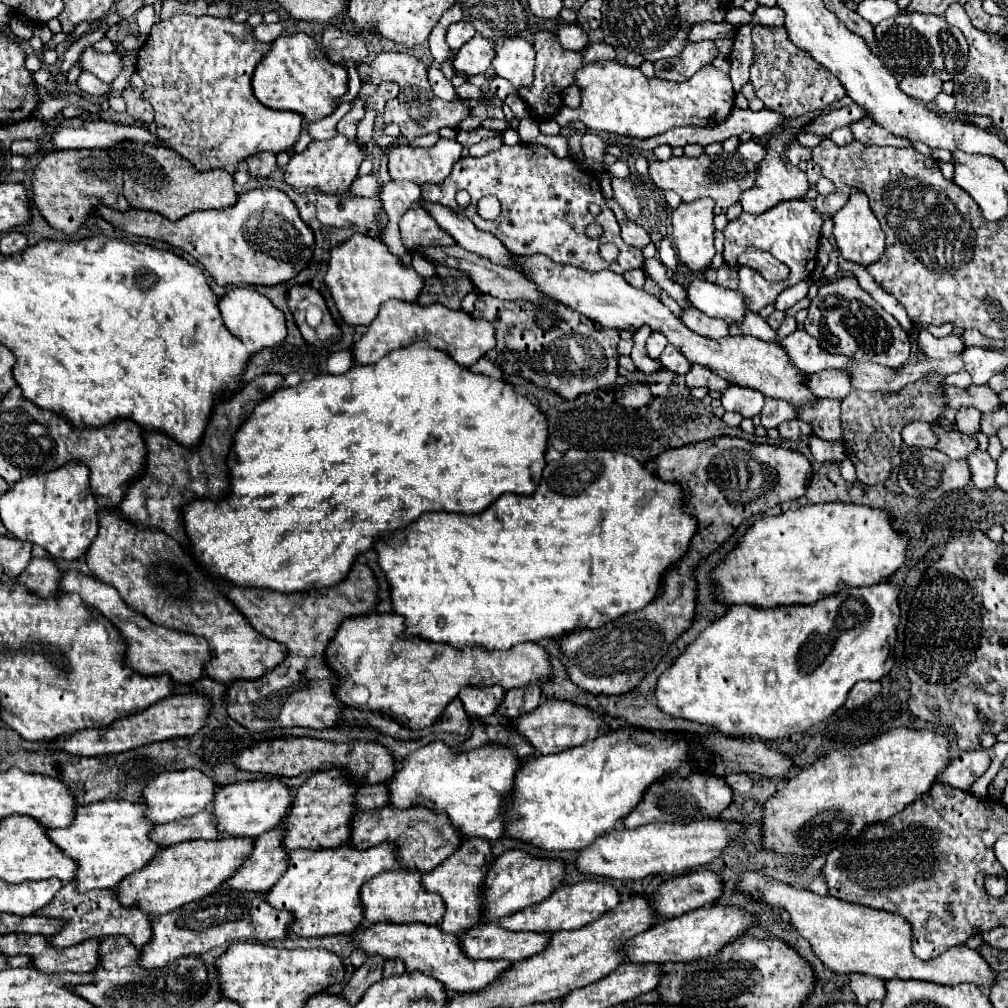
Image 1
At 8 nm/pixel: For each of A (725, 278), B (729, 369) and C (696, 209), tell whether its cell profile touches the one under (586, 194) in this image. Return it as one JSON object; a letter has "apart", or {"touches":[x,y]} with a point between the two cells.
{"A":"apart","B":{"touches":[570,264]},"C":"apart"}

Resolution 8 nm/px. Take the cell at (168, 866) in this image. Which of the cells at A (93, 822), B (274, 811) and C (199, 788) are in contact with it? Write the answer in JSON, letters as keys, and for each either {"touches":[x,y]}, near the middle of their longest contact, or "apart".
{"A":{"touches":[139,869]},"B":{"touches":[239,835]},"C":"apart"}

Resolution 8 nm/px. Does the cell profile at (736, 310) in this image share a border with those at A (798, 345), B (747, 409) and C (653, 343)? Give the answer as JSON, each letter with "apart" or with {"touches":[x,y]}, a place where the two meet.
{"A":"apart","B":"apart","C":"apart"}

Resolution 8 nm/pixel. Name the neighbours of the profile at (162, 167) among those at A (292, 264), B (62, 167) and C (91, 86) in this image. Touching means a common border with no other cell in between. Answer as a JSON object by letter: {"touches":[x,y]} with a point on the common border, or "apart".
{"A":{"touches":[187,214]},"B":{"touches":[122,176]},"C":"apart"}

